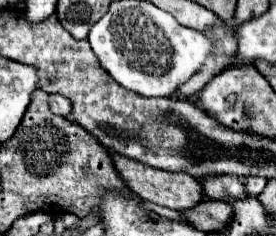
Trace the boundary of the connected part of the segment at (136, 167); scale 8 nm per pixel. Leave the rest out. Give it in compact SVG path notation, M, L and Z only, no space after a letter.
M114 155L114 165L120 171L120 175L126 181L126 185L132 191L136 191L136 195L140 199L146 199L150 203L156 203L156 205L162 205L162 207L170 207L170 209L176 209L176 211L192 209L192 207L196 207L202 201L202 183L196 181L188 173L172 173L172 171L148 167L148 165L140 163L140 161L126 159L122 155Z

